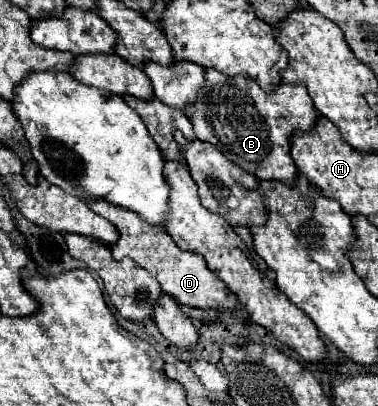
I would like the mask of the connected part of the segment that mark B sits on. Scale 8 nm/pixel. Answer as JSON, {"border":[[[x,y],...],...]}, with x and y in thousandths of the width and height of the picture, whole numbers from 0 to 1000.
{"border":[[[545,172],[545,207],[534,217],[534,236],[524,236],[524,266],[513,266],[513,286],[497,286],[519,340],[566,355],[582,374],[630,404],[646,424],[672,429],[683,443],[735,443],[746,453],[783,453],[783,404],[767,384],[767,335],[783,325],[820,325],[841,300],[841,276],[799,212],[741,207],[730,227],[693,227],[693,217],[661,197],[656,187],[587,187],[577,172]]]}

